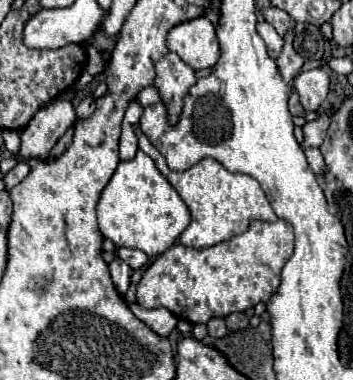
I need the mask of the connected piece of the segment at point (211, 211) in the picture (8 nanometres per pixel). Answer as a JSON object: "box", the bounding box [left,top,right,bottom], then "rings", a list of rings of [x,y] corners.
{"box":[138,130,278,248],"rings":[[[138,130],[140,136],[140,150],[144,150],[158,166],[162,176],[174,186],[174,190],[180,194],[184,204],[190,208],[192,222],[190,226],[182,232],[180,244],[192,246],[192,248],[208,248],[214,246],[222,240],[228,240],[240,232],[244,232],[250,224],[250,220],[276,220],[278,216],[274,214],[266,194],[262,192],[260,184],[246,174],[234,174],[228,172],[220,162],[214,158],[204,158],[186,172],[174,172],[168,168],[166,158],[150,144],[150,140]]]}

